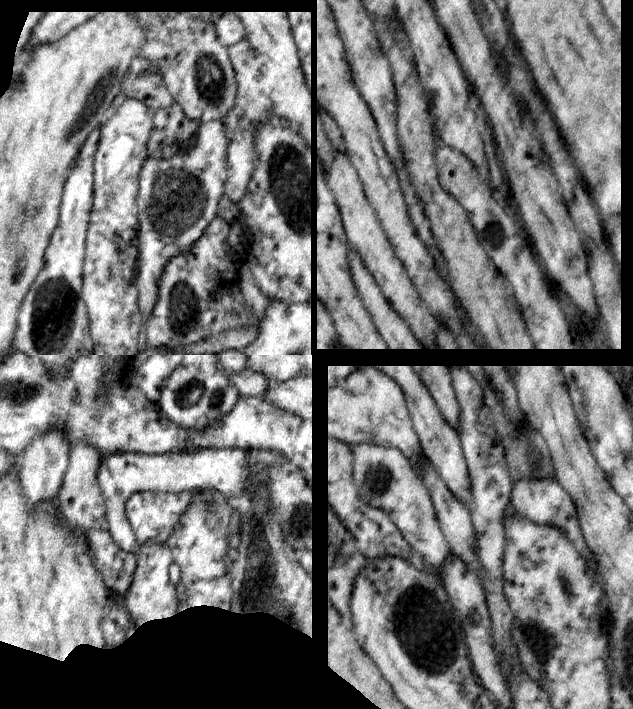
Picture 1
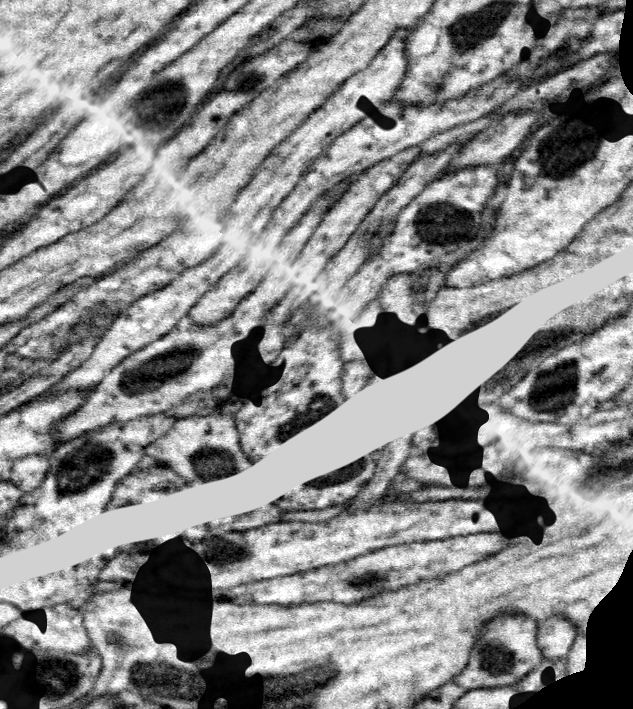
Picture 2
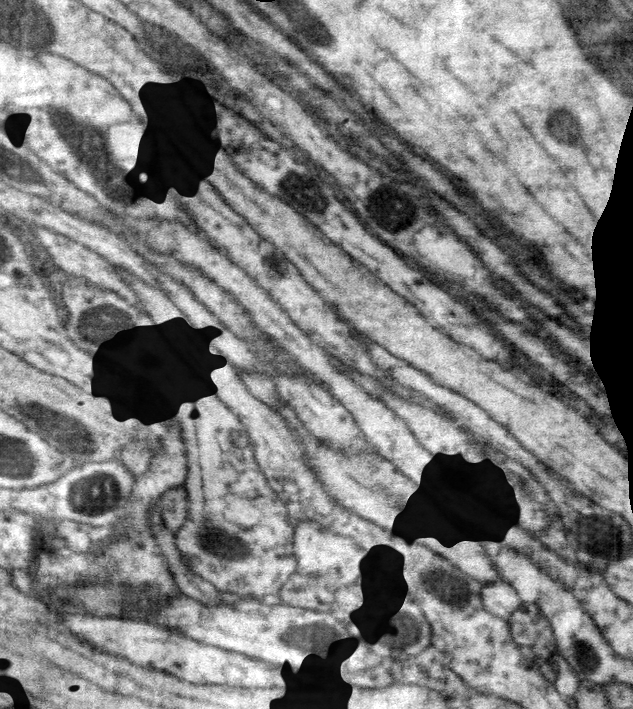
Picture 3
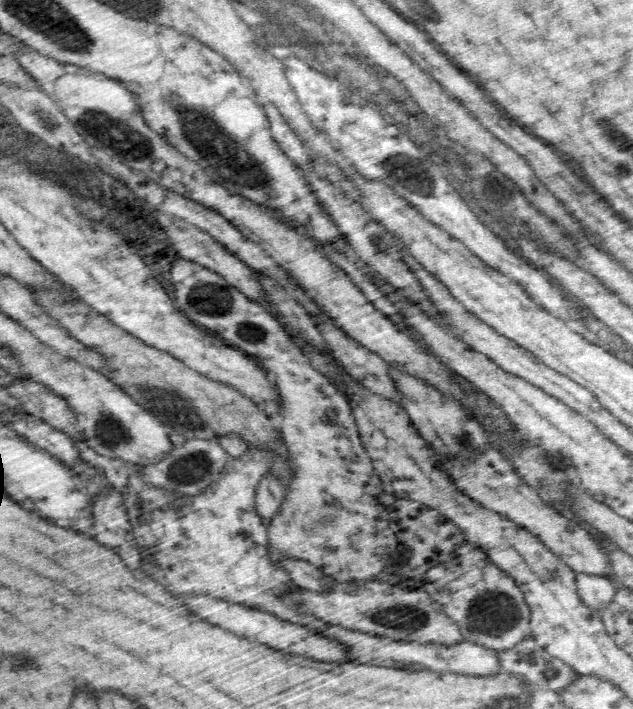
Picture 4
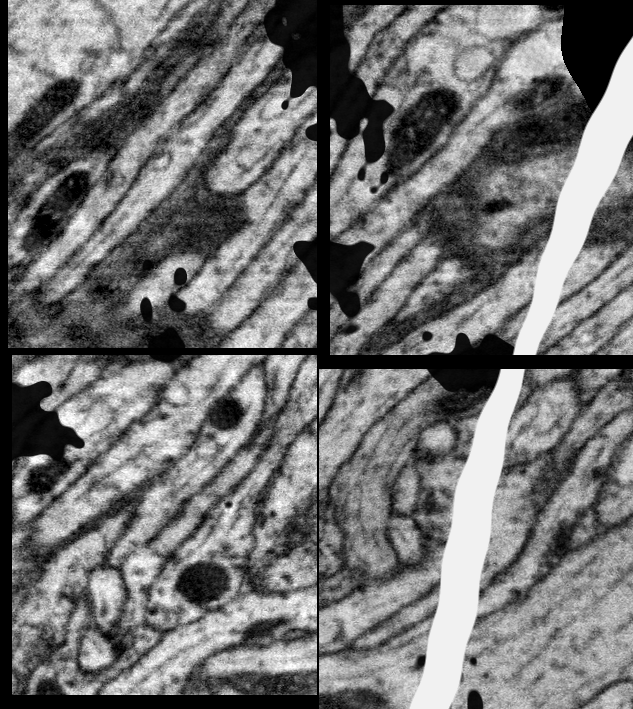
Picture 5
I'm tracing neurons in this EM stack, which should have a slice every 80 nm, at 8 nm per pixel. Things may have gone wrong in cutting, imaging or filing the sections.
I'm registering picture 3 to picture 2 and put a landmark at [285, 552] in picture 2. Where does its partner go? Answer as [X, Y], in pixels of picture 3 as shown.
[260, 635]

